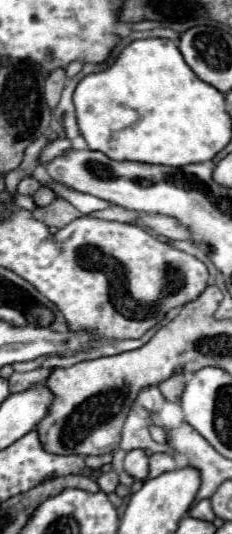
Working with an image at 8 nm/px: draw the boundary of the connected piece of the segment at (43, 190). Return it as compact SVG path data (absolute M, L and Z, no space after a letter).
M41 186L41 188L35 192L33 198L35 198L35 204L37 204L37 206L49 206L49 204L55 200L55 194L53 194L51 188Z

